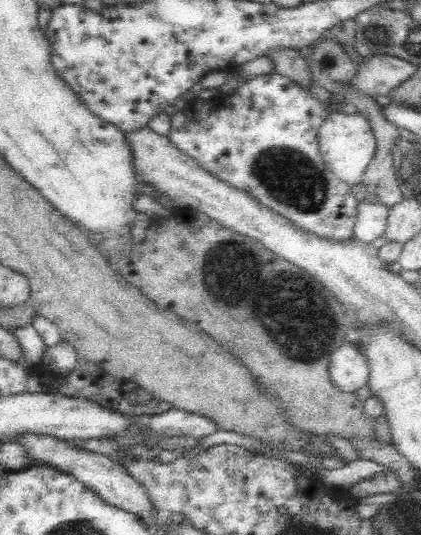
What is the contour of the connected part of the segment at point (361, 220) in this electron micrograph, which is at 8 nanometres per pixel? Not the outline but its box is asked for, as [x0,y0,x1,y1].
[354,199,389,243]

